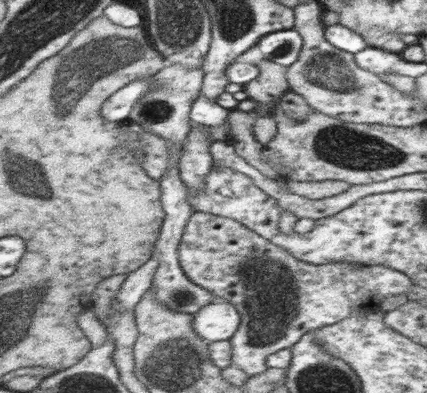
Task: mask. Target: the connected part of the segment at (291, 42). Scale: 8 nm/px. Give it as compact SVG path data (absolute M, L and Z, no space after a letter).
M292 28L272 32L271 35L264 36L257 45L264 59L289 67L299 59L303 39L297 30Z

